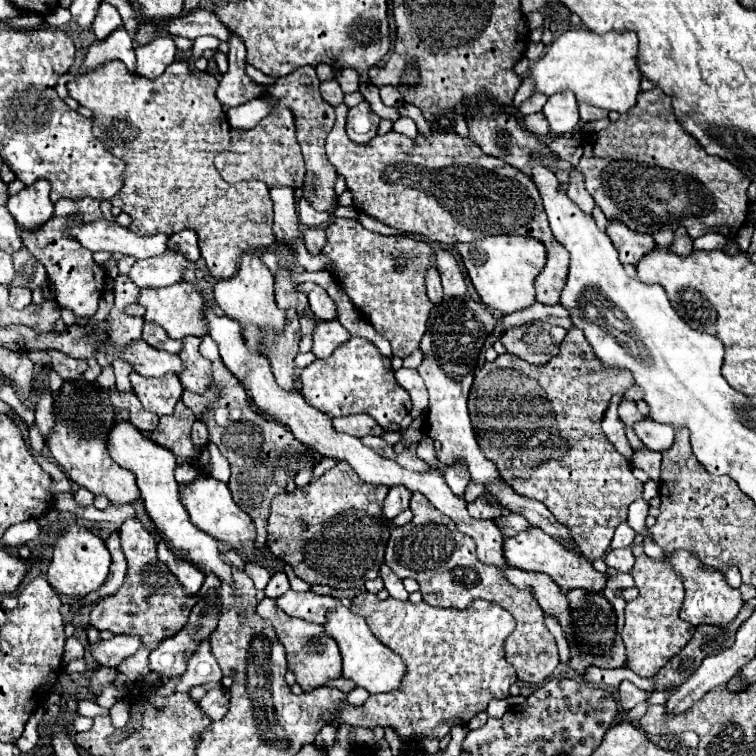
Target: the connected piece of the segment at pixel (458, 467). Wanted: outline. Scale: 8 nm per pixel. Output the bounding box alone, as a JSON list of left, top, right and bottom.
[444,460,470,496]

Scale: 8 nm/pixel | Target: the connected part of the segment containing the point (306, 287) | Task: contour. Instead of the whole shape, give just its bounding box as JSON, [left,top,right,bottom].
[298,282,336,320]

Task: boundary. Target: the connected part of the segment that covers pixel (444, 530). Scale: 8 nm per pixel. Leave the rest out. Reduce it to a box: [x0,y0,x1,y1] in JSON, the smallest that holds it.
[386,492,560,684]

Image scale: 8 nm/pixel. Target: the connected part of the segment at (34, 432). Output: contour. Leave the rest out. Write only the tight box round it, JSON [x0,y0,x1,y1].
[28,423,45,454]

